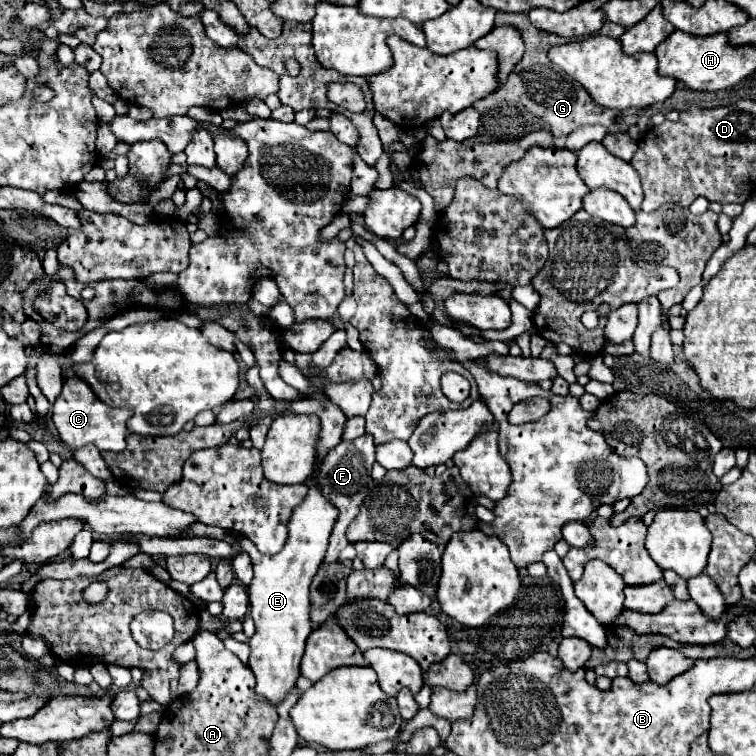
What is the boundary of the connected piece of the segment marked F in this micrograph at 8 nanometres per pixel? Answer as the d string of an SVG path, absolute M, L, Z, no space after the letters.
M364 433L364 437L354 439L352 443L342 441L336 449L332 449L328 453L328 457L324 459L324 465L318 473L318 485L322 489L322 493L334 503L334 507L340 511L338 515L338 523L334 525L334 531L330 535L330 545L326 551L326 559L324 563L332 563L338 559L338 553L348 545L346 539L346 527L352 523L352 519L358 515L358 509L364 501L364 497L368 495L368 489L372 487L372 477L370 477L370 469L374 463L374 439L372 435Z

